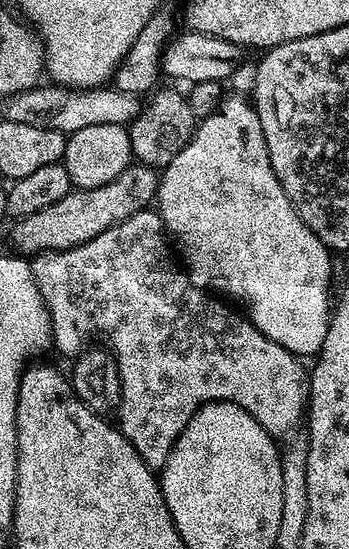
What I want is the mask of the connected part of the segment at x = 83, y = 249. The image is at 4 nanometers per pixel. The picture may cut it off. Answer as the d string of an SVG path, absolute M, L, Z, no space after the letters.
M147 208L128 216L120 224L100 232L92 240L80 244L76 248L67 250L47 250L44 254L33 255L30 262L30 271L36 280L36 288L40 288L40 296L50 313L50 323L52 324L52 336L54 337L52 346L56 351L69 356L78 356L91 345L93 338L103 338L105 345L109 347L115 358L118 359L118 371L122 381L122 403L116 411L117 421L120 423L122 435L125 436L136 448L136 452L144 460L144 464L151 470L161 471L168 460L169 452L176 444L177 438L184 432L185 426L193 418L193 414L209 402L226 401L239 405L240 408L248 412L268 431L275 439L282 440L285 434L290 434L298 425L303 425L304 415L308 410L308 370L302 367L299 355L288 352L276 340L268 340L260 328L251 324L249 317L245 313L237 314L230 306L225 306L223 299L218 296L211 296L207 291L200 289L190 283L189 273L181 265L174 263L174 258L170 255L171 243L168 241L166 225L163 224L157 209Z

